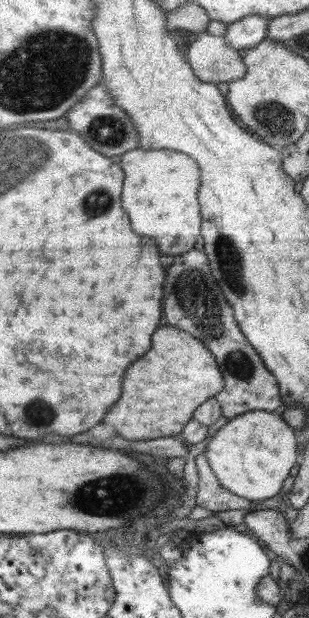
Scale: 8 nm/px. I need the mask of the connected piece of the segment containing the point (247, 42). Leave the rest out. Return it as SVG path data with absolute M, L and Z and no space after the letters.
M246 16L241 20L226 24L224 34L228 42L237 51L241 48L250 49L256 47L263 39L266 38L268 25L266 16Z

